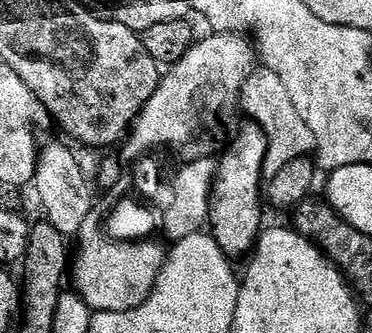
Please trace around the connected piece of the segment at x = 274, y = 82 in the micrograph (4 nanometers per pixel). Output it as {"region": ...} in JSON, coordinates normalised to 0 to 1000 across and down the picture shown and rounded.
{"region":[[[712,204],[685,207],[653,252],[648,321],[661,342],[667,336],[675,345],[669,351],[685,369],[710,387],[710,408],[718,414],[720,432],[702,526],[712,538],[747,523],[747,514],[758,511],[772,486],[815,477],[847,447],[849,417],[841,408],[841,393],[801,342],[788,297],[780,294],[777,273],[763,261],[758,240],[747,234],[747,222]]]}

